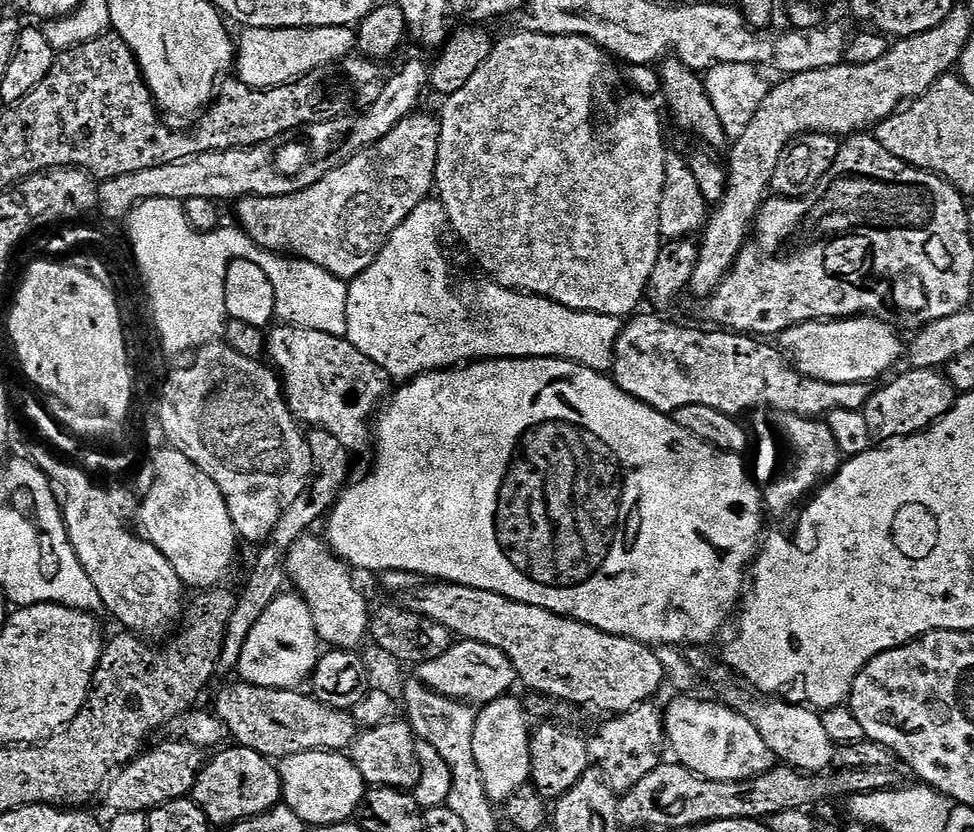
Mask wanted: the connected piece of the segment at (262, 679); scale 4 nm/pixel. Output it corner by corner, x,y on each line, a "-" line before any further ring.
282,594
266,606
266,614
258,618
254,630
250,630
250,638
246,638
246,646
242,646
238,676
245,684
296,690
316,668
318,637
314,618
310,618
310,610
300,595
288,595

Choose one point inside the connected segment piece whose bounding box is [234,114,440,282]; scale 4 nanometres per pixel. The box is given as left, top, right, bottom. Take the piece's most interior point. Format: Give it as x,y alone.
341,223

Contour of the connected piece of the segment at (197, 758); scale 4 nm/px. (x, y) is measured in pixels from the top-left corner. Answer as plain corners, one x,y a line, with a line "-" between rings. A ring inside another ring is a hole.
187,742
180,744
160,744
157,748
149,747
140,753
135,760
125,764
107,781
106,793
108,792
108,804
112,807
113,813
117,812
146,812
153,808
162,806
171,800
183,800
192,791
196,784
198,774
203,770
206,763
205,749

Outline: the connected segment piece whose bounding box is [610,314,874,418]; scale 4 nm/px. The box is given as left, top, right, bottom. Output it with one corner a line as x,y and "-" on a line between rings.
636,314
631,317
621,327
620,337
618,342
614,346
614,354
612,355
612,366
610,369
610,375
615,380
616,385
621,388
626,394
630,394
634,398
641,400
646,406
650,406
654,410
659,412
667,412
669,414
674,413
679,407
684,406
710,406
714,410
721,411
722,414
726,414
733,418
740,418
747,408
754,407
766,407
776,408
777,413
789,412
791,416
807,416
809,418
824,418
828,413
836,412
837,410
850,410
851,412
861,411
865,406
869,398
871,398
874,388
871,383
862,382
822,382
818,378
810,378
809,376
803,376
801,372
796,371
786,360
783,355
775,347
771,348
771,343
761,342
759,339
743,335
739,332
730,332
727,330
708,330
712,332
703,332
700,328
679,328
676,324
667,324
664,320
659,320
656,316
640,316

